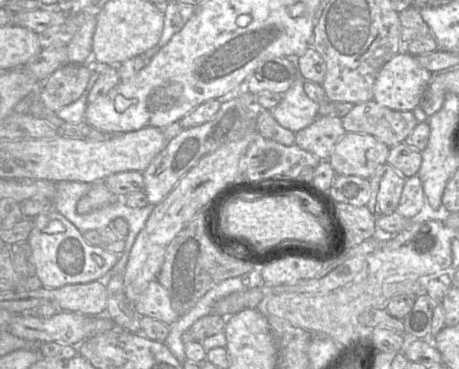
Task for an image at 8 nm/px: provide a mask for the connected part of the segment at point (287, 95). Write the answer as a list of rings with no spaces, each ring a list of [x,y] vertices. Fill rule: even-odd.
[[[302,78],[296,79],[283,93],[281,102],[271,110],[274,119],[284,128],[296,133],[309,126],[318,116],[320,104],[305,93]]]

